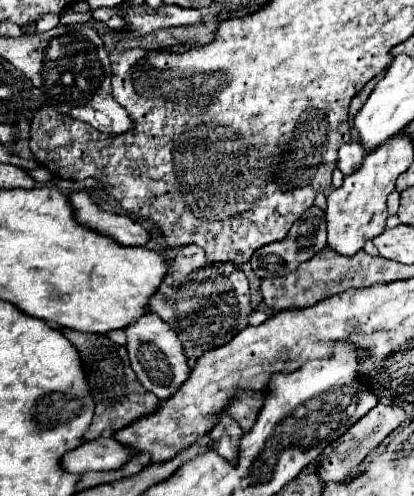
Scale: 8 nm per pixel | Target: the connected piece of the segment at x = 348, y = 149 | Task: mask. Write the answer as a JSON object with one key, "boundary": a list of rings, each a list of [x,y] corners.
{"boundary":[[[349,142],[349,144],[343,144],[339,148],[339,158],[337,158],[337,168],[343,172],[343,174],[349,174],[349,172],[355,172],[359,166],[361,166],[361,160],[367,152],[357,144],[357,142]]]}

